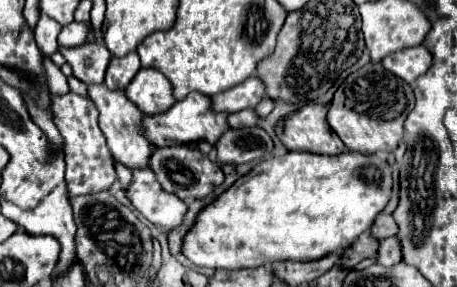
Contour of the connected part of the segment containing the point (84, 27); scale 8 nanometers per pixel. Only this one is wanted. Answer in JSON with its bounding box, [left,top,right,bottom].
[58,22,88,48]

